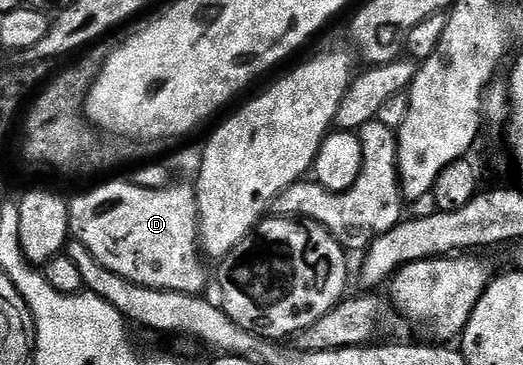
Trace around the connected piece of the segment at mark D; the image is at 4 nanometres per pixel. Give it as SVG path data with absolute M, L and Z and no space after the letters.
M132 181L125 182L105 182L102 186L97 186L94 190L89 190L86 194L77 194L74 198L68 199L69 204L69 232L76 241L83 244L83 248L87 248L87 252L91 252L91 256L95 256L95 260L99 260L99 264L103 264L103 268L111 268L111 272L115 272L119 276L123 276L132 282L138 282L141 286L147 288L155 288L156 290L170 290L171 292L183 292L184 294L204 295L205 285L210 285L211 274L205 271L207 265L206 259L203 257L201 243L199 241L199 227L197 225L197 191L192 185L176 186L170 184L159 188L158 190L148 190L142 186L133 185Z

